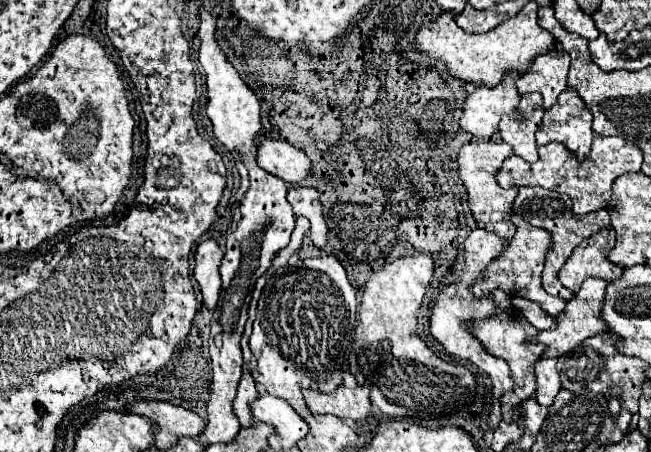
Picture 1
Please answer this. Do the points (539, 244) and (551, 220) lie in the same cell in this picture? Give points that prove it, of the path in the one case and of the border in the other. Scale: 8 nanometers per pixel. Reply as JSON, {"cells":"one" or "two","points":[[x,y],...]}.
{"cells":"two","points":[[513,214],[519,214],[524,220],[528,221],[528,224],[545,228],[551,234],[551,248],[546,256],[546,263],[542,272],[542,284]]}

